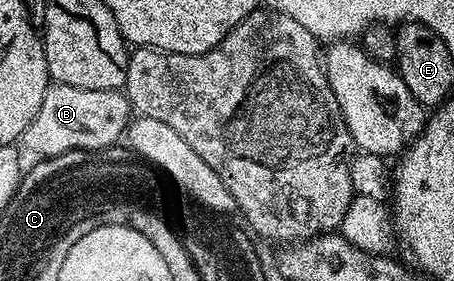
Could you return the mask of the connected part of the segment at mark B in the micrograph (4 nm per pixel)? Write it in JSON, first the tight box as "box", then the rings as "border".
{"box":[22,83,132,157],"border":[[[51,83],[45,92],[40,112],[22,137],[37,157],[50,157],[69,150],[95,150],[119,141],[132,121],[130,99],[122,90],[85,90]]]}

